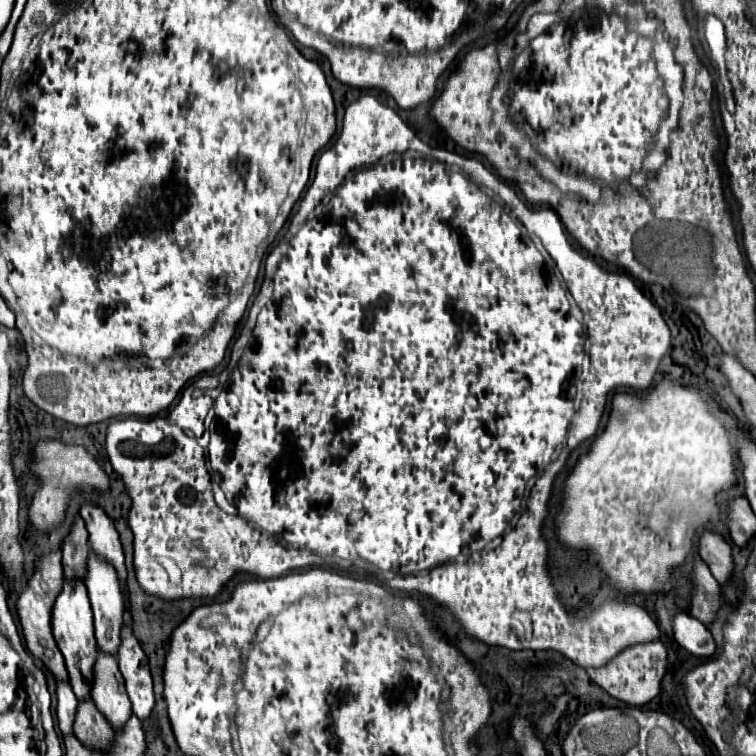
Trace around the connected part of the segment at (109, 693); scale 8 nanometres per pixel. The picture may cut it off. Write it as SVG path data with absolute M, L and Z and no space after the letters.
M97 650L95 680L91 686L91 698L113 728L121 728L131 716L131 702L125 692L123 676L117 668L115 656Z

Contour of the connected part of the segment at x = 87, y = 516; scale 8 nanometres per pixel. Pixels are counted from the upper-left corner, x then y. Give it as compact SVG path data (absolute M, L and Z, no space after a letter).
M83 502L79 514L81 514L81 518L87 524L89 542L91 542L93 552L99 554L103 560L107 560L107 562L111 562L115 566L115 570L119 572L121 584L125 588L127 570L125 570L125 564L123 564L123 548L121 548L119 534L115 530L111 518L95 502Z

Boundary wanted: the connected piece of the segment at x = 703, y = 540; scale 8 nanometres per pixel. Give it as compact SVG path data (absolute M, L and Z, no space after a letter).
M703 530L699 536L699 556L707 562L715 580L725 584L733 570L731 546L727 544L727 540L713 530Z

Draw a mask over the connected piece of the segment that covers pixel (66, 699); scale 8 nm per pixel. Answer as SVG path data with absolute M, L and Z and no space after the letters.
M59 680L57 682L57 722L63 734L73 732L73 718L75 718L75 708L77 708L75 694L71 692L71 682L69 680Z

